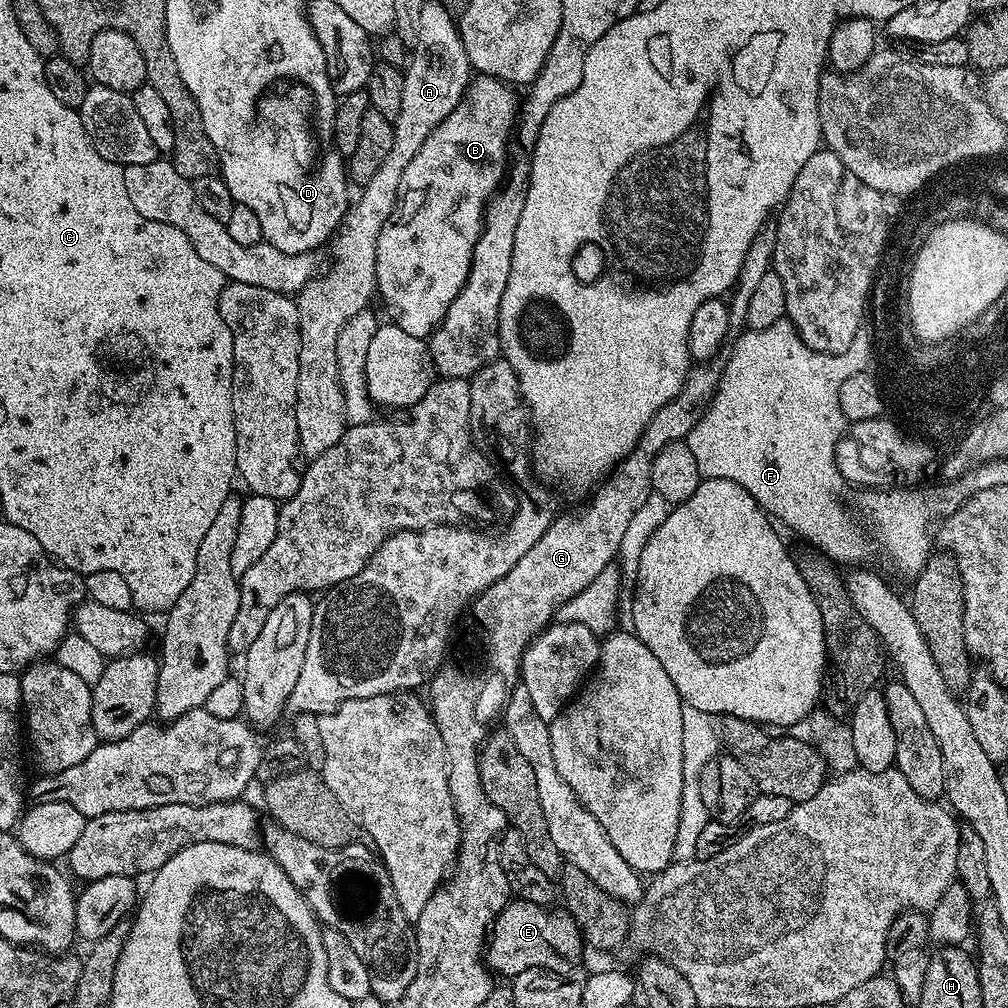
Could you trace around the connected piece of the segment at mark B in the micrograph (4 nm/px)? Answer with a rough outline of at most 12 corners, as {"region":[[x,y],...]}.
{"region":[[477,75],[402,173],[376,290],[431,336],[506,176],[513,85]]}

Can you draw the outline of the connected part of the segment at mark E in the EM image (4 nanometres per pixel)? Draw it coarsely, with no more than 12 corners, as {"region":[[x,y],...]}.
{"region":[[509,899],[486,937],[497,977],[567,974],[586,948],[572,916]]}

